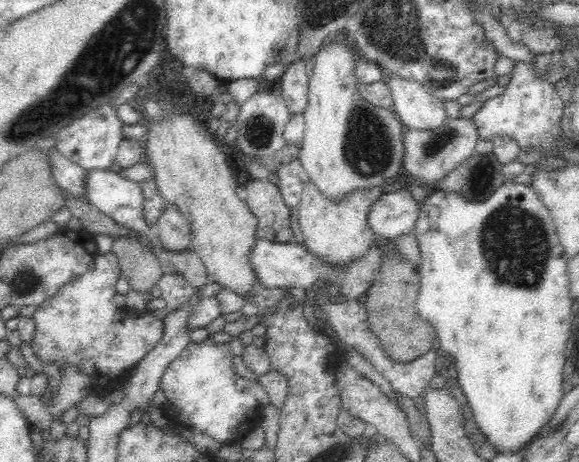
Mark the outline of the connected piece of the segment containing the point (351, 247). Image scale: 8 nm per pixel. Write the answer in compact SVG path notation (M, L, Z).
M310 182L303 189L301 202L297 206L298 224L302 229L307 250L317 255L322 261L326 261L326 265L338 267L345 267L351 261L363 257L376 236L375 232L369 228L367 217L371 205L382 194L382 187L373 187L373 189L353 191L343 199L330 199L317 188L317 185Z

